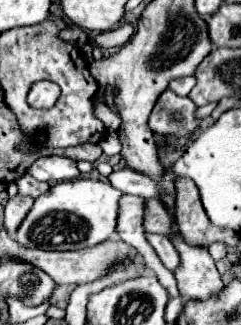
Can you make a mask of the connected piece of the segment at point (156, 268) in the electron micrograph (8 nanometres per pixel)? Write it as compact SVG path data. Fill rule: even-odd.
M124 195L120 199L120 221L118 221L118 235L122 241L126 241L128 245L136 247L138 253L144 257L146 267L150 267L160 285L168 291L170 297L178 297L178 287L176 287L176 279L174 273L168 271L162 261L158 259L154 247L146 241L146 233L144 233L144 197L136 197L136 195Z

